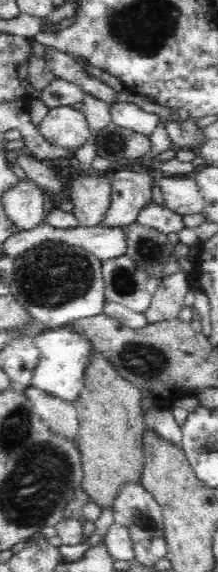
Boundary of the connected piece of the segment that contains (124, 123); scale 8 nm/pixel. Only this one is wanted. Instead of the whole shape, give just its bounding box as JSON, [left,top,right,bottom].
[110,103,159,137]

